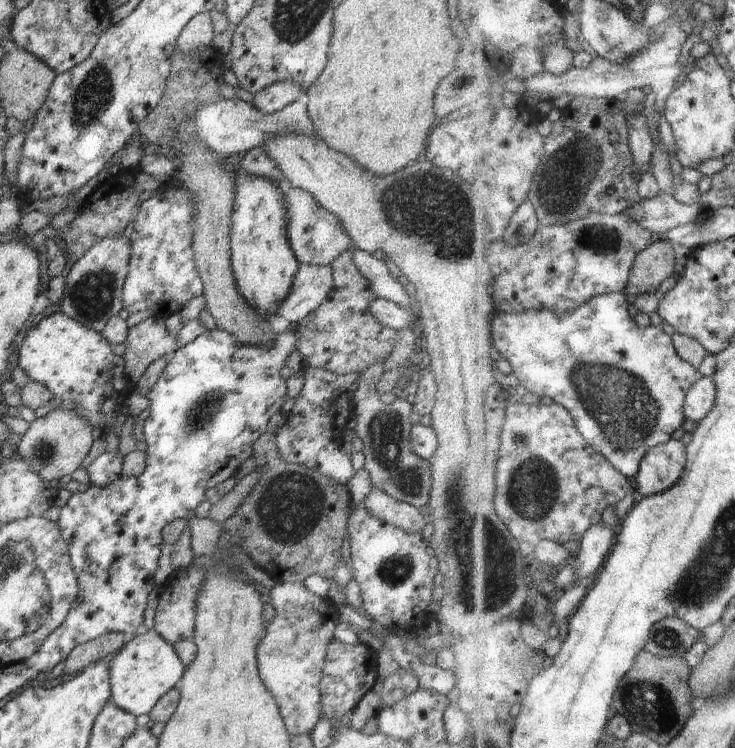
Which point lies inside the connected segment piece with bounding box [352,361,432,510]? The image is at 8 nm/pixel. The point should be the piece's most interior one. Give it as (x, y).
(393, 466)

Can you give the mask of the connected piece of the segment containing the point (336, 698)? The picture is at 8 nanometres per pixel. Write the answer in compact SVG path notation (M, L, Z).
M332 639L327 648L323 675L320 681L322 712L330 718L331 723L338 720L348 712L356 708L360 699L370 692L379 678L377 663L377 651L363 643L342 643L338 639Z

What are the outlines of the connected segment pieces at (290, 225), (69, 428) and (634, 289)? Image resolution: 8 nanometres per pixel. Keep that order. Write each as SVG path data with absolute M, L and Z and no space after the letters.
M287 186L283 190L283 203L287 210L287 239L292 252L295 254L299 263L308 265L331 265L335 258L338 258L342 251L352 247L352 242L345 228L342 226L341 220L325 208L322 208L316 199L301 188Z
M49 407L30 423L27 432L20 440L16 454L27 462L31 471L38 474L43 481L58 482L66 474L72 474L74 470L80 468L94 441L92 430L93 426L74 409Z
M666 238L650 244L642 250L634 262L630 284L624 290L627 295L658 293L664 280L674 276L676 252L674 244Z

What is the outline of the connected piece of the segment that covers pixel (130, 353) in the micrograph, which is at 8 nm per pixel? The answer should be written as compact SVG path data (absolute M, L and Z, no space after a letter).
M149 318L129 328L123 354L125 373L136 384L145 368L160 357L178 350L177 336L173 337L165 327L166 319Z

